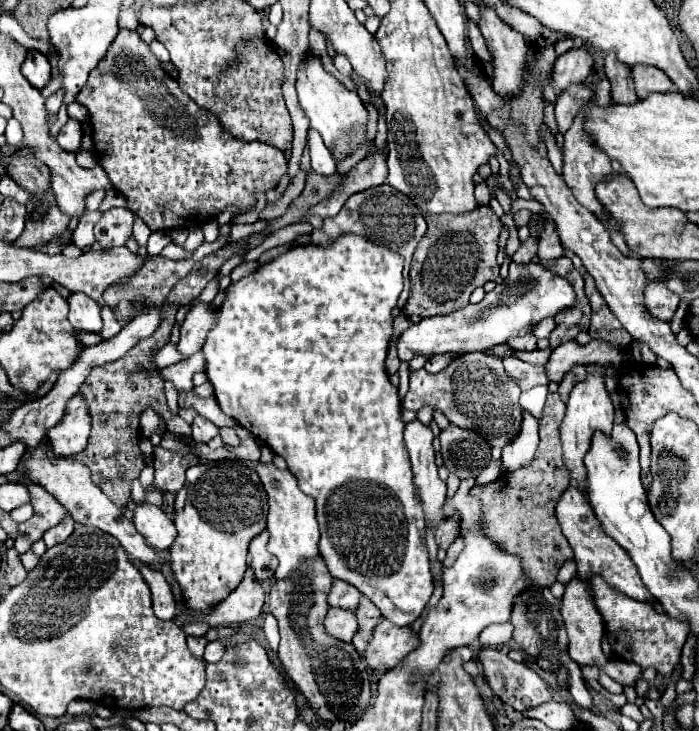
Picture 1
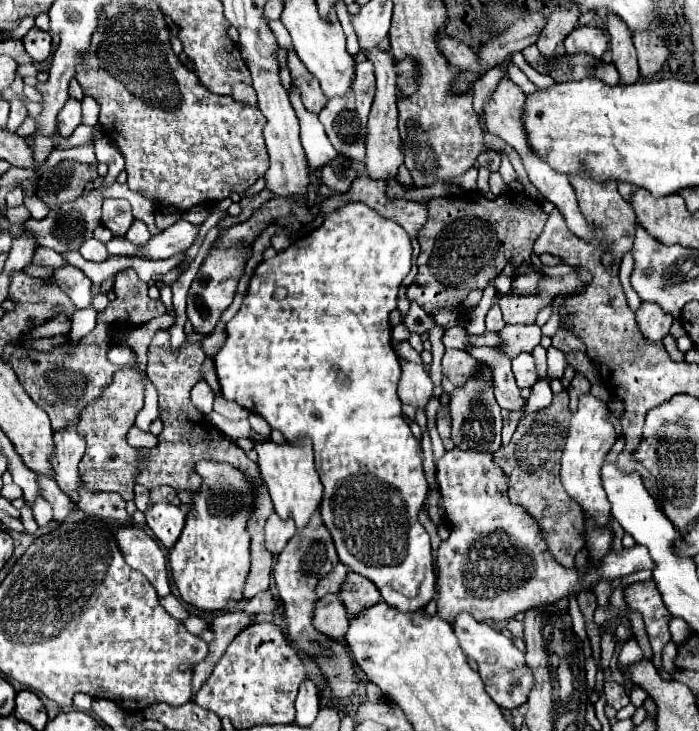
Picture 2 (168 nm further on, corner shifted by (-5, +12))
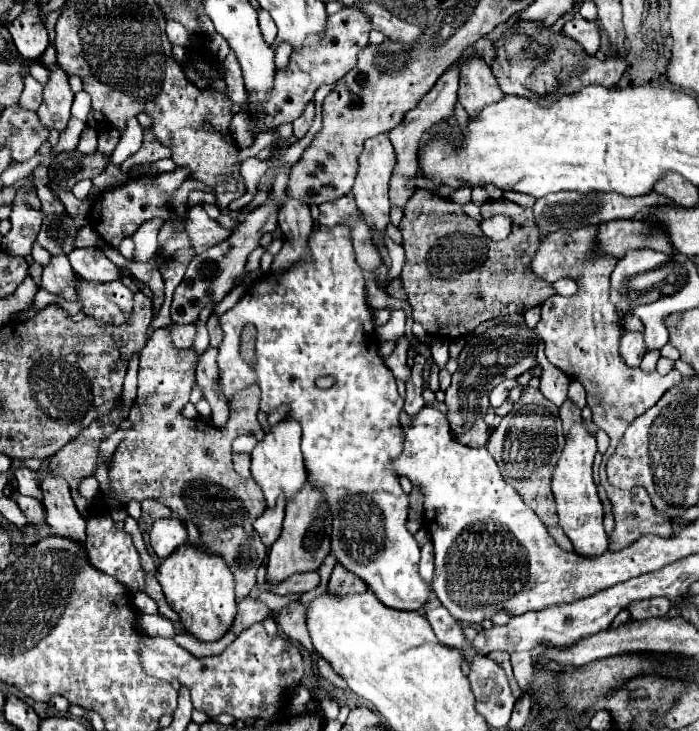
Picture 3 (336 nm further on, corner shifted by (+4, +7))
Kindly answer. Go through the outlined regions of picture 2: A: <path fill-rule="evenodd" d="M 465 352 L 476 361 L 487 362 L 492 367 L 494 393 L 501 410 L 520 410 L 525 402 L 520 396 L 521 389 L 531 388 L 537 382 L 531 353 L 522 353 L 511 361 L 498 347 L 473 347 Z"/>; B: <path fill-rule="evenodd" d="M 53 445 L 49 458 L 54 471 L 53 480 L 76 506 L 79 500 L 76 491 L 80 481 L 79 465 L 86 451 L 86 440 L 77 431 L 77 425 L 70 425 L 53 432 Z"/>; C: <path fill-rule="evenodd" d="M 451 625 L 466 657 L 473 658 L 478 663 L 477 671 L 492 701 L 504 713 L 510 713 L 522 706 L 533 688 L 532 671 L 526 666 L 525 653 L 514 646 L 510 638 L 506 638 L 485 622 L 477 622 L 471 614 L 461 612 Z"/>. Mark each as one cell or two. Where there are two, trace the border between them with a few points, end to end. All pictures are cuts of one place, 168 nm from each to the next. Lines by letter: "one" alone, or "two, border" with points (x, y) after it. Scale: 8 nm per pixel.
A: two, border (511, 361), (510, 366), (515, 383), (521, 388)
B: one
C: one

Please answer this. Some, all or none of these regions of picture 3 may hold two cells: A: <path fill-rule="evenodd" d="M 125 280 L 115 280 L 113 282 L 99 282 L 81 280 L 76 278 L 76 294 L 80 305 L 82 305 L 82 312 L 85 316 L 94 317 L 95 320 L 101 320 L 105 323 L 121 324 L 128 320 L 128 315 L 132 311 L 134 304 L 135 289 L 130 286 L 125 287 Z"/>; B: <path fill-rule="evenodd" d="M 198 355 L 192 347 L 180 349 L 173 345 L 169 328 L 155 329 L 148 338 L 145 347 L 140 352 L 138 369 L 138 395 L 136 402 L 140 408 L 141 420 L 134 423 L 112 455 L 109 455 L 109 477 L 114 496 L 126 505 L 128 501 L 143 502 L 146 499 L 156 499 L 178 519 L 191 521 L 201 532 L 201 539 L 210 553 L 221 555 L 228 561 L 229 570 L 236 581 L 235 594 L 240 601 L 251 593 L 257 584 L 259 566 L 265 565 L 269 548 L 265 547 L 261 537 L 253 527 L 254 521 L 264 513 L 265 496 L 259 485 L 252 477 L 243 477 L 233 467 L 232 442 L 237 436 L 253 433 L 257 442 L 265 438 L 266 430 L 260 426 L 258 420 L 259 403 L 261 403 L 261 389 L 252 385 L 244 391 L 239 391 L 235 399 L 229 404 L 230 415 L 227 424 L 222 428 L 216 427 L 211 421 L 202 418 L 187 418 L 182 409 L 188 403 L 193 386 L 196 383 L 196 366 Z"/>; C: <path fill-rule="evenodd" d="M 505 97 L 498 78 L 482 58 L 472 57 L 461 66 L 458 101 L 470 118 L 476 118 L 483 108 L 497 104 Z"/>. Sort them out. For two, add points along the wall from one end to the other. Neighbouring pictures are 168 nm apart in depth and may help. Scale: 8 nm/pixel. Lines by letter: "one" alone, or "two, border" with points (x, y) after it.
A: one
B: one
C: one

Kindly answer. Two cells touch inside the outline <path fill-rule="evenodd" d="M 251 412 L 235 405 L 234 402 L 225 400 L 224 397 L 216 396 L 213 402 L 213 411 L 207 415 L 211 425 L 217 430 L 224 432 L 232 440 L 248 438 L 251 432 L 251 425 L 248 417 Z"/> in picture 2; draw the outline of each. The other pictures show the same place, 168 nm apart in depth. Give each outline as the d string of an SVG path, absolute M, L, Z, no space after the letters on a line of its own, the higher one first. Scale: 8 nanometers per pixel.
M221 396L215 397L213 411L231 420L248 418L251 414L251 412L246 411L245 408L241 408L240 405L235 405L234 402L225 400L224 397Z
M214 411L208 414L207 417L209 418L211 425L216 426L217 430L224 432L224 434L229 436L234 441L249 437L251 425L248 418L231 420Z

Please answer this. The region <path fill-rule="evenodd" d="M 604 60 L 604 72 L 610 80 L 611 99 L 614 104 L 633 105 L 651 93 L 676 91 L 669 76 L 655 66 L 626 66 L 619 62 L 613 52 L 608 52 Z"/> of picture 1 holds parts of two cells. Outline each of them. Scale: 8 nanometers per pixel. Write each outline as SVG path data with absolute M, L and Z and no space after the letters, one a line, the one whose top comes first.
M608 52L604 60L604 72L610 80L612 103L633 105L638 102L639 98L632 80L632 67L619 62L613 52Z
M644 64L632 66L632 80L640 100L647 98L651 93L676 91L676 87L669 76L655 66Z

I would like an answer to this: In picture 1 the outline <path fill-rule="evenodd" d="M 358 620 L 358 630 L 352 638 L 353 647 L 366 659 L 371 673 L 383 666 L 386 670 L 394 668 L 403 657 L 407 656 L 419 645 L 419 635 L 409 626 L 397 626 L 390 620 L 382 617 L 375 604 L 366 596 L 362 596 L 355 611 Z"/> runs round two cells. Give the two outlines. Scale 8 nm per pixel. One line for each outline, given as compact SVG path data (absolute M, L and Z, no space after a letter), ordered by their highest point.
M362 596L355 615L358 620L358 630L352 638L352 644L357 649L357 652L365 658L366 649L373 638L374 628L382 620L382 615L379 609L375 607L375 604L366 598L366 596Z
M382 617L373 638L366 649L366 663L371 673L383 666L386 670L394 668L403 657L419 645L419 635L409 626L397 626Z

